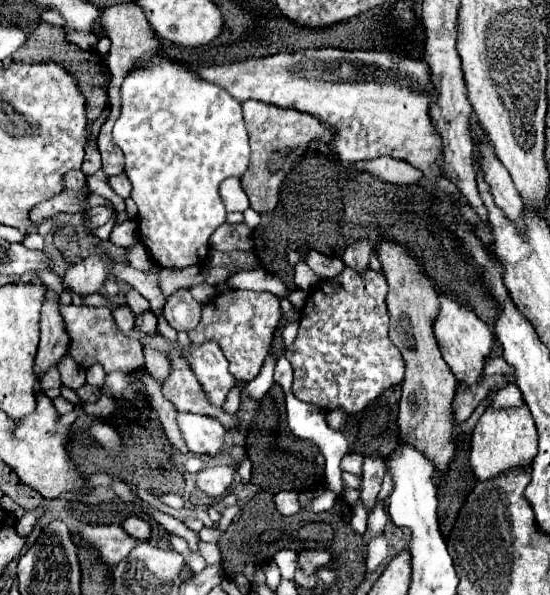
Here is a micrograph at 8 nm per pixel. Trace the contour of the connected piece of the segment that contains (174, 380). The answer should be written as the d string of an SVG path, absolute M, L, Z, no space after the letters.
M176 349L171 350L171 362L173 370L167 382L163 384L163 396L173 402L173 406L179 412L193 412L193 414L203 414L219 420L223 428L235 430L239 424L237 414L227 414L221 406L213 406L207 402L207 396L203 396L203 388L199 380L195 380L195 374L191 372L191 366L187 360L183 360Z

